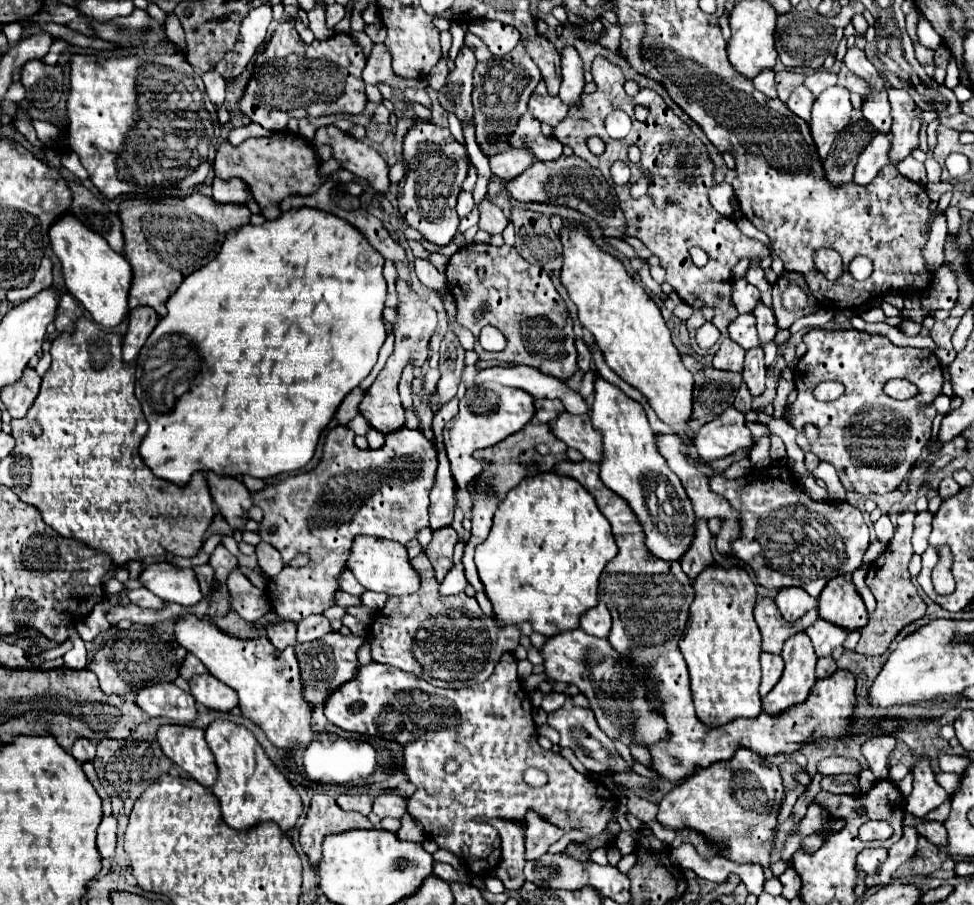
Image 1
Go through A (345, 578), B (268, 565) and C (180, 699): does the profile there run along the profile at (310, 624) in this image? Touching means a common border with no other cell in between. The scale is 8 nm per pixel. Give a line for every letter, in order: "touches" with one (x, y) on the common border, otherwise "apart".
A: apart
B: apart
C: apart

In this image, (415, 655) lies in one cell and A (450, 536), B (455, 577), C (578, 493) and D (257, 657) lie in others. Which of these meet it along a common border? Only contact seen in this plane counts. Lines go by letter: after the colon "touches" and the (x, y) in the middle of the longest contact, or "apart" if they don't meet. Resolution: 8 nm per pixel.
A: touches (432, 566)
B: touches (447, 594)
C: touches (503, 625)
D: apart

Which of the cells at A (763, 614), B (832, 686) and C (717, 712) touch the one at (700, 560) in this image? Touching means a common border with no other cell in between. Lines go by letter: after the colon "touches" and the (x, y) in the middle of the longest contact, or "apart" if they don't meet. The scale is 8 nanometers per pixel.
A: apart
B: touches (684, 571)
C: touches (702, 570)

